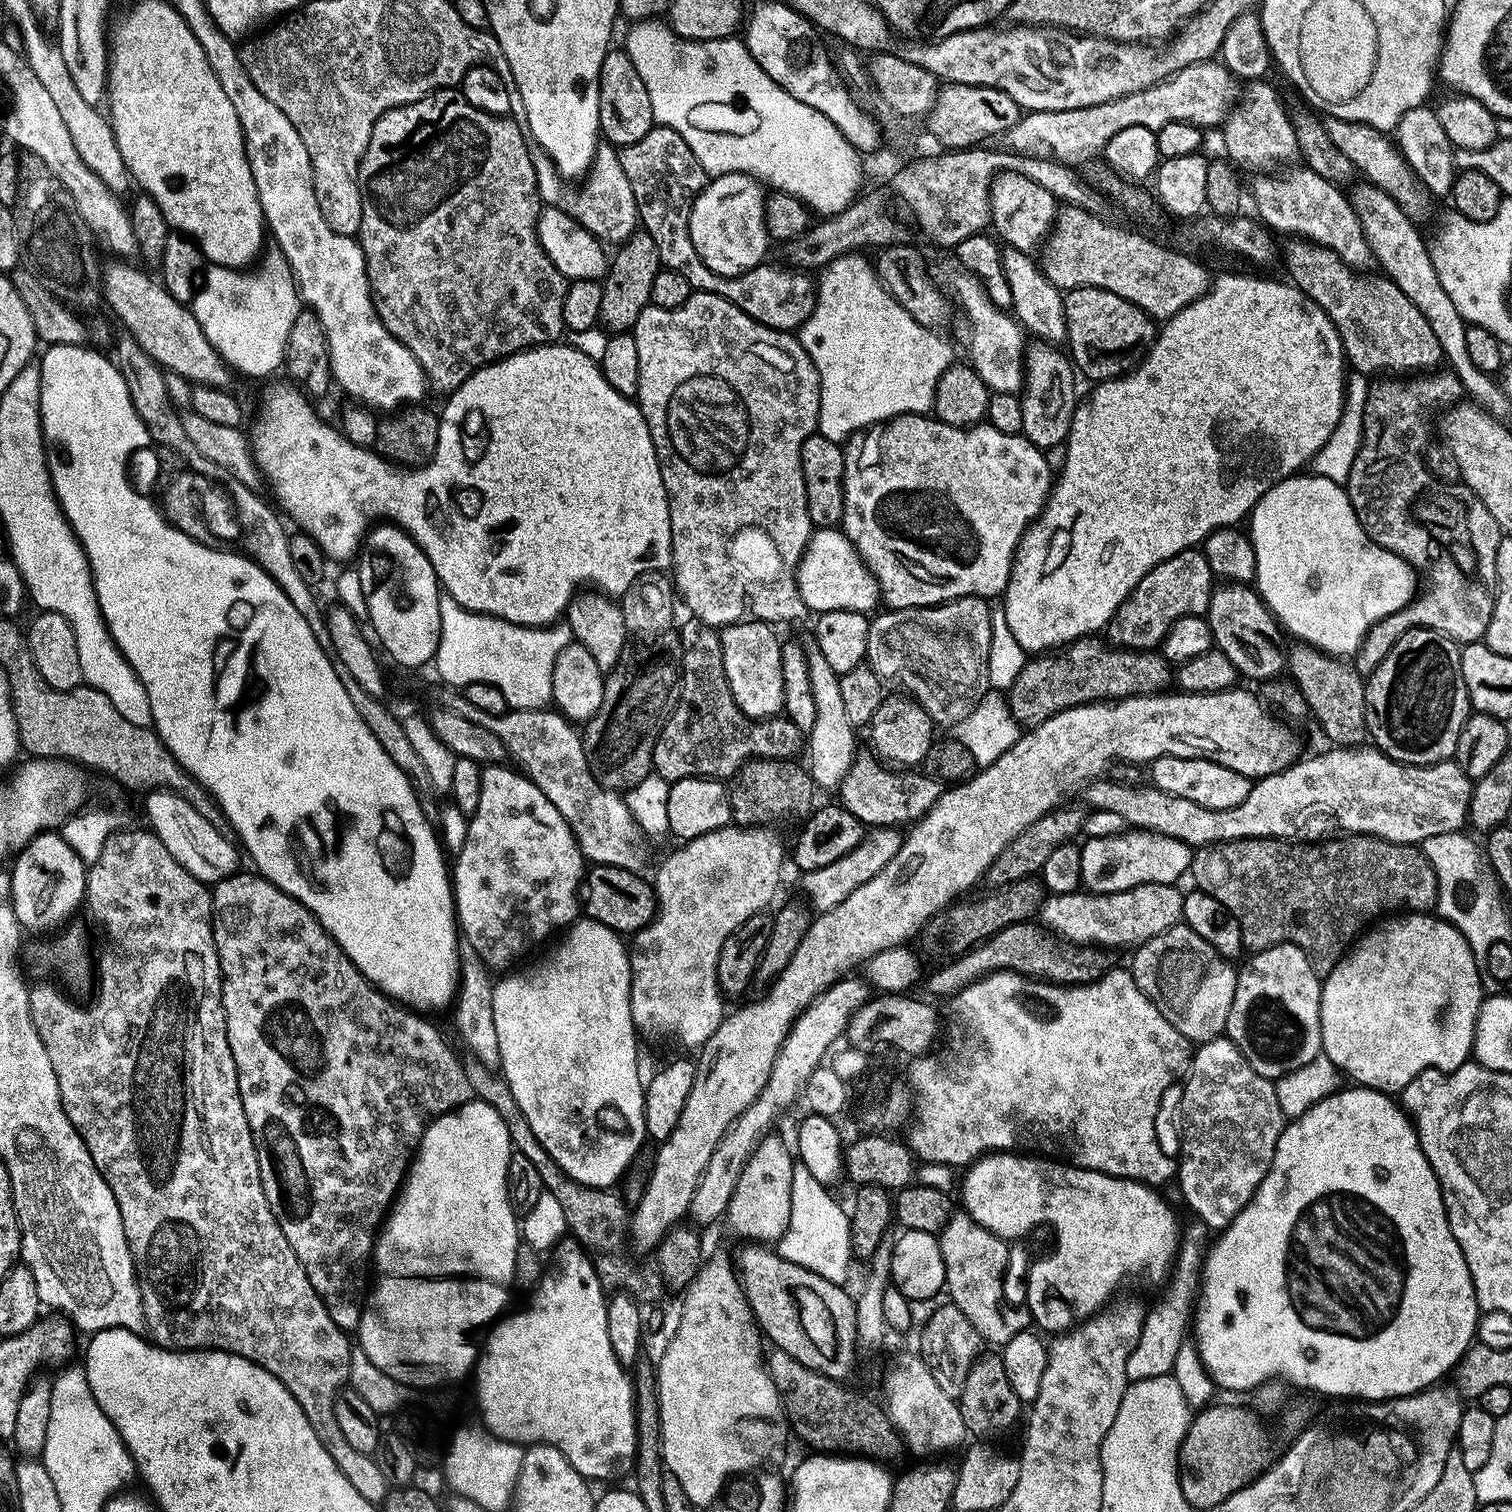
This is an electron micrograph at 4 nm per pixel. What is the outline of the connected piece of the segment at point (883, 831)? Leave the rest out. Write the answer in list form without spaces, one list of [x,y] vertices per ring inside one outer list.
[[[877,828],[869,831],[858,850],[854,850],[850,854],[846,854],[846,858],[834,862],[834,866],[826,866],[826,870],[810,872],[803,877],[804,892],[808,895],[809,900],[807,903],[820,914],[842,906],[842,902],[846,902],[846,898],[850,898],[850,894],[854,894],[854,890],[866,886],[868,882],[878,878],[882,874],[882,870],[886,870],[886,866],[890,866],[890,862],[894,862],[894,858],[902,850],[905,839],[905,833],[895,828]]]

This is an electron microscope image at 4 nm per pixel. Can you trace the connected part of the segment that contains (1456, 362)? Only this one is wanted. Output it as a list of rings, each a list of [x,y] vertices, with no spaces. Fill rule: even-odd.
[[[1369,182],[1360,183],[1355,185],[1356,193],[1351,193],[1350,199],[1362,222],[1362,230],[1372,248],[1375,263],[1381,264],[1384,267],[1383,275],[1392,280],[1398,290],[1402,290],[1402,294],[1406,294],[1406,298],[1410,298],[1410,302],[1418,306],[1418,310],[1422,310],[1422,318],[1430,322],[1430,330],[1434,330],[1439,344],[1442,345],[1447,367],[1461,379],[1465,393],[1484,411],[1492,413],[1496,418],[1504,418],[1508,412],[1510,397],[1491,375],[1474,366],[1467,350],[1467,332],[1470,325],[1458,314],[1457,307],[1439,281],[1438,271],[1432,264],[1429,243],[1426,244],[1420,237],[1420,232],[1416,229],[1419,228],[1417,223],[1409,219],[1390,194]]]

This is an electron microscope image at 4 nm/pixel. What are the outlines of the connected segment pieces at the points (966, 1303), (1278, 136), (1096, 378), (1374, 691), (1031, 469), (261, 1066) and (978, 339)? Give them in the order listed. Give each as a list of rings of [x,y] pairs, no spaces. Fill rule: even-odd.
[[[963,1210],[957,1211],[951,1216],[948,1225],[939,1234],[938,1239],[942,1258],[945,1260],[947,1299],[951,1303],[956,1304],[958,1310],[962,1310],[962,1314],[966,1314],[966,1318],[970,1318],[974,1330],[978,1330],[978,1334],[987,1343],[989,1340],[990,1343],[997,1344],[997,1346],[1009,1344],[1018,1333],[1025,1331],[1030,1324],[1029,1317],[1023,1311],[1021,1311],[1022,1313],[1012,1312],[1009,1316],[1003,1316],[1000,1313],[1004,1308],[1004,1275],[1008,1272],[1009,1241],[1001,1240],[999,1236],[996,1236],[990,1230],[986,1230],[980,1224],[976,1224],[974,1218]]]
[[[1252,82],[1247,88],[1248,93],[1243,93],[1242,99],[1233,107],[1230,119],[1222,128],[1224,144],[1229,152],[1227,155],[1237,165],[1249,164],[1252,168],[1266,163],[1267,160],[1297,159],[1296,131],[1289,109],[1284,109],[1279,94],[1268,85],[1268,82]]]
[[[1075,288],[1065,295],[1064,305],[1068,327],[1067,351],[1079,375],[1092,380],[1093,385],[1120,380],[1128,375],[1156,342],[1157,321],[1138,306],[1118,298],[1118,294],[1097,288]]]
[[[1414,628],[1405,631],[1405,636],[1393,646],[1387,649],[1382,666],[1366,680],[1366,722],[1368,723],[1368,735],[1371,743],[1379,751],[1388,756],[1391,760],[1396,760],[1399,764],[1413,764],[1419,768],[1428,768],[1432,764],[1446,764],[1455,761],[1458,750],[1458,738],[1462,738],[1462,730],[1466,726],[1468,717],[1473,715],[1472,699],[1468,697],[1466,682],[1462,678],[1462,658],[1460,657],[1462,648],[1455,640],[1444,636],[1441,632],[1435,632],[1432,628]]]
[[[898,416],[894,420],[862,432],[857,432],[844,448],[846,458],[846,510],[842,531],[858,550],[858,554],[868,563],[868,568],[876,575],[880,584],[882,600],[889,609],[902,608],[937,608],[939,604],[948,604],[951,600],[961,600],[967,596],[981,598],[1003,597],[1012,580],[1012,568],[1016,565],[1016,551],[1028,528],[1044,513],[1048,507],[1048,498],[1052,494],[1054,468],[1048,465],[1045,449],[1034,446],[1022,434],[1011,436],[993,426],[978,428],[955,428],[943,424],[938,419],[922,416]]]
[[[237,874],[222,881],[215,885],[212,893],[212,925],[220,959],[220,975],[224,977],[224,1013],[228,1023],[230,1050],[238,1066],[240,1097],[244,1103],[246,1118],[250,1122],[260,1163],[260,1181],[266,1190],[270,1210],[274,1210],[274,1218],[278,1226],[282,1226],[286,1242],[294,1246],[298,1262],[302,1262],[314,1290],[323,1298],[325,1306],[330,1310],[334,1326],[352,1334],[359,1329],[360,1320],[364,1316],[365,1292],[369,1287],[369,1261],[373,1259],[376,1250],[378,1233],[405,1183],[414,1160],[414,1153],[419,1149],[425,1132],[439,1117],[463,1108],[465,1104],[473,1103],[470,1078],[466,1078],[462,1060],[456,1057],[455,1050],[448,1045],[443,1034],[430,1021],[423,1020],[420,1017],[423,1015],[401,1006],[397,1001],[384,995],[380,989],[375,988],[360,973],[358,966],[350,962],[348,955],[320,925],[318,918],[314,918],[314,914],[306,910],[306,906],[302,906],[302,902],[290,898],[285,892],[278,890],[278,886],[274,886],[259,874],[244,875]]]
[[[958,270],[954,276],[952,293],[955,303],[970,316],[970,350],[971,367],[986,382],[989,391],[997,394],[1015,393],[1023,385],[1024,353],[1027,351],[1028,340],[1024,330],[1015,317],[1007,311],[994,306],[985,288],[969,272]]]

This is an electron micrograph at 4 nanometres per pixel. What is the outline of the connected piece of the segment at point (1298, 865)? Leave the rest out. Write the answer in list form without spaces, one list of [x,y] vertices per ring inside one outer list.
[[[1345,835],[1323,842],[1235,840],[1229,844],[1218,844],[1213,849],[1199,849],[1195,853],[1190,876],[1196,879],[1195,887],[1199,891],[1209,892],[1218,898],[1218,902],[1222,902],[1222,906],[1238,918],[1244,947],[1249,953],[1293,944],[1308,955],[1312,969],[1321,978],[1327,978],[1361,939],[1362,933],[1381,918],[1393,914],[1431,913],[1440,898],[1434,866],[1430,866],[1419,847],[1386,842],[1376,836]]]

